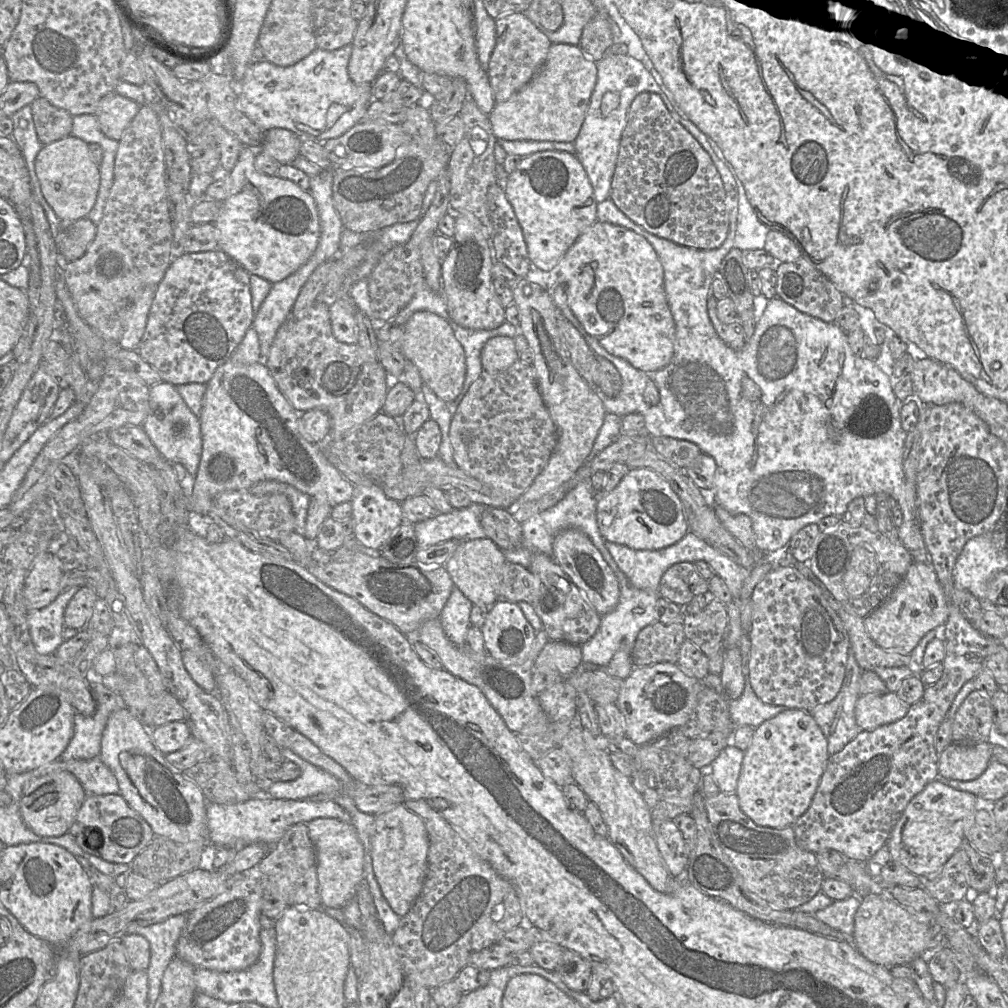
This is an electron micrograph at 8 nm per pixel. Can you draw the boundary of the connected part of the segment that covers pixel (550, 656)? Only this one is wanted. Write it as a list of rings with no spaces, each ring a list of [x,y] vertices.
[[[548,640],[534,661],[534,668],[546,666],[567,677],[579,670],[582,663],[581,645]]]

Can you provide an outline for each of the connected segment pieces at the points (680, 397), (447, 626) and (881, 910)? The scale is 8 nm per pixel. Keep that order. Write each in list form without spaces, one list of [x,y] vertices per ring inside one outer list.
[[[705,134],[707,142],[709,143],[709,152],[711,153],[713,163],[718,170],[726,196],[726,207],[729,219],[729,230],[731,225],[737,225],[735,238],[726,237],[725,241],[715,249],[696,249],[686,246],[679,245],[671,240],[656,236],[644,228],[643,237],[645,237],[651,245],[654,247],[659,259],[661,260],[662,267],[662,280],[664,296],[667,300],[670,315],[675,323],[676,335],[675,335],[675,348],[674,355],[670,363],[659,371],[655,372],[653,379],[660,393],[660,401],[655,406],[648,405],[643,397],[647,382],[649,381],[649,374],[636,369],[628,361],[623,358],[614,356],[607,352],[607,350],[600,345],[600,343],[590,334],[586,332],[582,323],[576,318],[572,312],[567,294],[564,288],[558,284],[552,293],[552,299],[558,308],[558,310],[578,329],[584,339],[587,341],[591,349],[599,356],[608,359],[619,371],[622,378],[622,388],[619,394],[615,397],[606,396],[599,387],[593,387],[602,400],[607,413],[614,413],[620,417],[623,417],[630,413],[640,413],[645,419],[645,432],[650,436],[667,436],[680,440],[688,440],[695,443],[700,450],[711,456],[716,462],[716,473],[714,477],[714,486],[712,491],[706,493],[710,498],[713,499],[713,503],[720,505],[727,511],[733,514],[744,514],[751,520],[752,529],[755,535],[757,551],[760,552],[775,552],[778,549],[787,546],[791,537],[797,533],[800,529],[809,524],[817,524],[821,519],[827,516],[842,517],[845,513],[848,504],[857,497],[866,497],[868,495],[877,495],[878,493],[886,493],[891,495],[898,503],[898,507],[901,509],[903,514],[903,522],[898,529],[898,536],[900,542],[908,549],[914,550],[918,546],[923,544],[923,535],[919,526],[918,521],[918,499],[917,499],[917,488],[907,481],[904,470],[903,470],[903,458],[904,458],[904,443],[906,440],[907,432],[905,432],[901,426],[900,420],[900,402],[893,391],[892,378],[888,377],[880,368],[874,363],[874,361],[865,357],[857,357],[851,351],[847,338],[846,332],[843,331],[835,323],[827,323],[823,320],[810,316],[797,310],[792,305],[786,303],[778,297],[774,297],[768,301],[768,304],[764,310],[763,315],[760,317],[755,326],[755,331],[752,337],[745,343],[740,350],[733,350],[728,347],[717,335],[713,325],[709,319],[707,313],[707,300],[711,295],[711,283],[714,277],[717,277],[717,271],[721,261],[730,251],[732,247],[740,250],[755,250],[762,249],[765,246],[766,236],[772,229],[766,226],[758,217],[750,204],[743,184],[739,180],[735,171],[731,172],[725,164],[724,154],[721,148],[716,142],[711,144],[709,137]]]
[[[454,586],[444,605],[440,621],[449,640],[456,646],[463,646],[470,623],[470,613],[473,603]]]
[[[868,894],[861,898],[861,903],[854,917],[854,931],[851,942],[857,950],[870,962],[885,967],[910,965],[921,957],[927,945],[927,934],[931,928],[931,916],[905,909],[886,894]]]

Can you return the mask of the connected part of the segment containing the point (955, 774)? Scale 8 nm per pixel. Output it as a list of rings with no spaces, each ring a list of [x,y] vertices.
[[[989,741],[977,744],[951,743],[939,755],[938,779],[975,780],[987,769],[992,754]]]

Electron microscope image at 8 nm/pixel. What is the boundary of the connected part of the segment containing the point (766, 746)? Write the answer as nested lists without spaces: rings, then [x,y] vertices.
[[[785,709],[766,720],[754,729],[750,745],[744,752],[736,788],[740,809],[758,826],[793,826],[810,807],[829,757],[827,739],[810,712]]]

